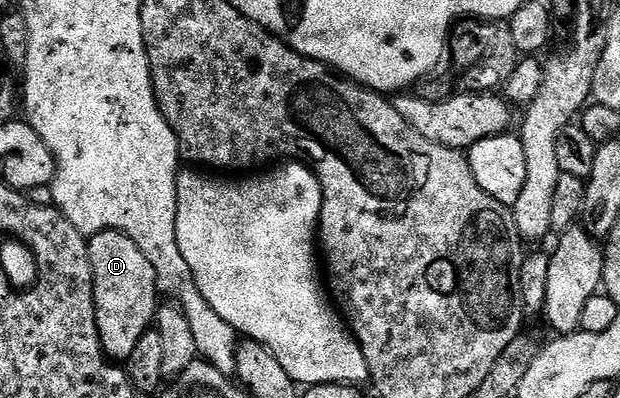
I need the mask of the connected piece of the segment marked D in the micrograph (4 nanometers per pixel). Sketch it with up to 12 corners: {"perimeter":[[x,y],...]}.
{"perimeter":[[120,232],[87,240],[103,355],[126,362],[161,293]]}

